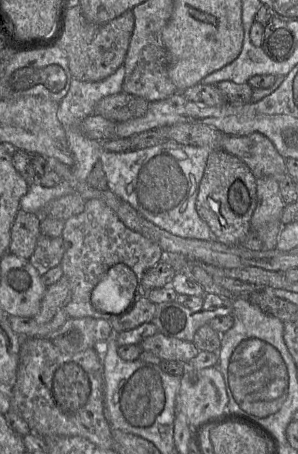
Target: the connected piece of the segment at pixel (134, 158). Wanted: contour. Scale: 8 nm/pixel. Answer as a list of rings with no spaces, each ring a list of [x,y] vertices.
[[[120,66],[113,74],[101,81],[89,82],[73,78],[67,94],[59,102],[57,118],[65,131],[68,148],[74,158],[74,165],[71,167],[72,174],[78,181],[85,182],[94,189],[111,191],[130,204],[146,220],[173,235],[189,239],[213,240],[209,225],[198,215],[196,210],[199,184],[212,149],[183,145],[168,140],[145,149],[109,152],[104,149],[101,141],[89,139],[81,133],[80,123],[87,116],[93,114],[97,102],[104,97],[121,92],[124,76],[125,69]]]

